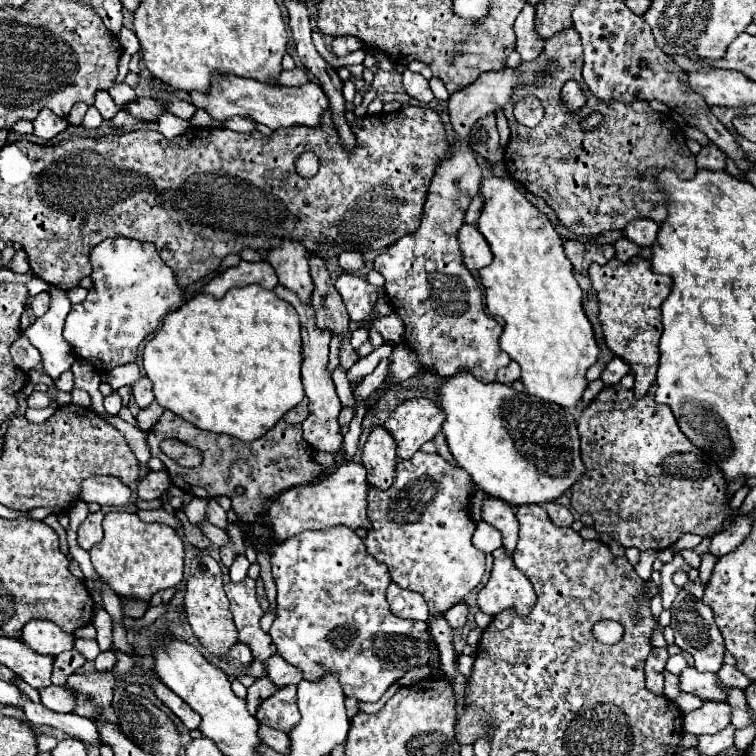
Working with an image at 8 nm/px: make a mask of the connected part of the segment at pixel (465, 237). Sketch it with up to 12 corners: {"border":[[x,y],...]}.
{"border":[[474,224],[458,232],[466,268],[492,262],[492,250]]}

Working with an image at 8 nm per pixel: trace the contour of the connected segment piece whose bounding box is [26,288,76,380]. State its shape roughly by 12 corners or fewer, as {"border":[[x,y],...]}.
{"border":[[52,288],[50,310],[26,330],[56,380],[76,354],[62,336],[72,304]]}

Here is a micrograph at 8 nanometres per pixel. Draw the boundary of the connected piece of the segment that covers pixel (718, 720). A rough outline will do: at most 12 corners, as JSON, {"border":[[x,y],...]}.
{"border":[[704,702],[684,714],[684,732],[716,734],[730,726],[728,702]]}

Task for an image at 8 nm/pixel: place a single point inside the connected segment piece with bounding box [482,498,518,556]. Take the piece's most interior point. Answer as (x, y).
(495, 512)

